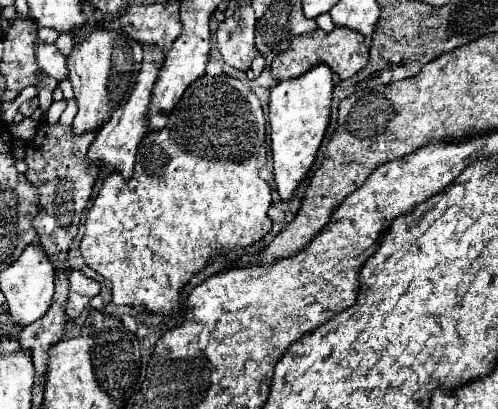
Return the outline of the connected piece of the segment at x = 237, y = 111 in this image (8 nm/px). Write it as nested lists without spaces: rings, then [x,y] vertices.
[[[200,76],[198,80],[194,80],[190,84],[190,88],[186,88],[186,92],[182,94],[182,100],[174,106],[174,110],[168,116],[168,122],[164,126],[164,130],[150,130],[140,146],[138,146],[138,158],[136,158],[136,168],[130,180],[124,180],[120,172],[110,172],[104,182],[102,188],[98,192],[98,196],[94,198],[92,208],[88,210],[86,216],[86,224],[84,224],[84,236],[80,240],[80,252],[84,262],[96,270],[98,274],[102,274],[110,286],[112,286],[112,302],[114,304],[124,304],[124,306],[144,306],[150,312],[162,312],[162,314],[176,314],[178,312],[178,292],[180,288],[198,272],[206,266],[206,260],[210,256],[216,256],[220,252],[232,250],[234,246],[250,246],[254,242],[258,242],[270,228],[272,228],[272,220],[268,216],[268,208],[272,204],[272,196],[270,196],[270,186],[260,178],[260,168],[266,164],[266,118],[260,106],[260,100],[256,98],[256,94],[246,86],[246,82],[232,78],[232,76]]]

